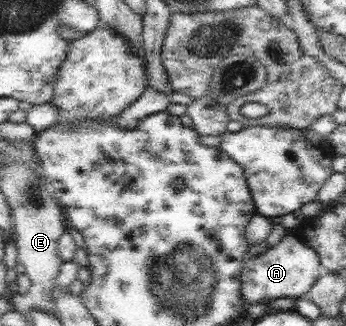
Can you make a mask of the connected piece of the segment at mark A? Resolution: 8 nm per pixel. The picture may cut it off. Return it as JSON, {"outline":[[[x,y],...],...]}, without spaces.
{"outline":[[[290,231],[281,242],[267,252],[248,257],[243,267],[244,297],[250,305],[254,302],[294,297],[300,299],[317,285],[324,269],[323,259],[314,247],[307,244],[298,234]]]}

